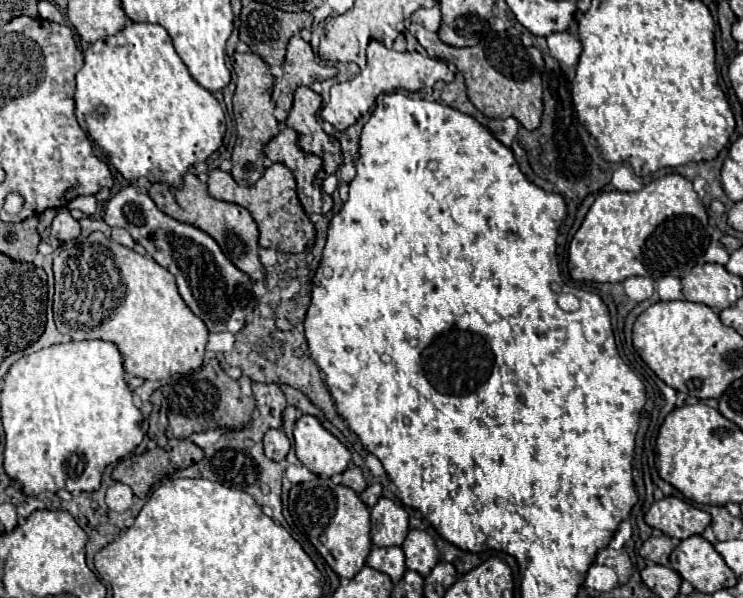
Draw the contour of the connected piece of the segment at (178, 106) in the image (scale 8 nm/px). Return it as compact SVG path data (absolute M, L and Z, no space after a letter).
M128 23L116 35L110 35L106 39L100 39L100 41L88 45L88 49L84 51L84 67L76 75L76 95L74 95L74 99L76 99L76 117L78 117L80 125L84 125L86 133L90 135L90 139L98 147L102 147L102 151L106 153L108 161L130 181L136 181L138 177L147 177L152 183L162 181L172 185L172 187L180 187L184 173L192 165L206 161L222 145L222 139L224 139L224 133L226 133L226 117L224 117L224 111L222 111L220 103L216 101L216 97L208 89L200 87L192 79L192 75L188 73L186 65L182 63L182 59L174 51L174 45L172 45L172 39L170 39L168 31L162 25L156 25L156 23Z

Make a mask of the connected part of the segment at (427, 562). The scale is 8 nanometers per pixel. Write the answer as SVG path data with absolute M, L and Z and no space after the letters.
M412 529L402 543L402 549L406 555L406 567L424 577L438 563L438 549L426 531Z

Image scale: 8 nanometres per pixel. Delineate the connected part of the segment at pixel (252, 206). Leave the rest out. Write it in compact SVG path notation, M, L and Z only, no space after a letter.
M274 163L264 171L264 175L250 187L240 187L230 173L224 173L220 169L210 171L208 179L208 193L214 199L220 201L230 201L236 203L244 209L248 209L258 225L260 231L260 247L270 247L270 249L280 249L286 253L302 253L306 247L314 243L314 225L310 223L308 215L304 213L298 195L296 195L296 181L290 169L282 163Z

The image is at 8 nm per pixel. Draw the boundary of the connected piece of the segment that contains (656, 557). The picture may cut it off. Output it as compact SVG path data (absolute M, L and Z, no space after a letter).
M658 535L658 537L650 537L644 541L644 545L640 547L640 555L648 561L654 561L658 565L668 565L668 555L674 549L674 541L666 535Z

